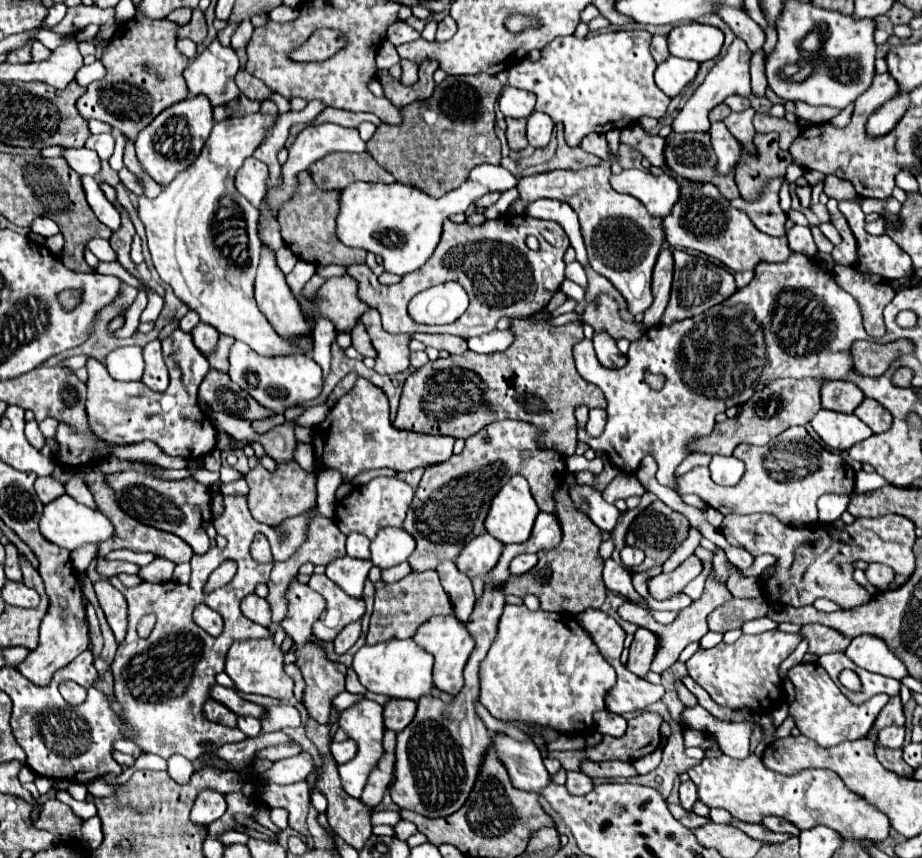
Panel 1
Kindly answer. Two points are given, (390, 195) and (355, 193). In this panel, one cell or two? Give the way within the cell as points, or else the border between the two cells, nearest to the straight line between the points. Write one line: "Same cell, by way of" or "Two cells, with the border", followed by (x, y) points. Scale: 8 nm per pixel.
Same cell, by way of (373, 201)

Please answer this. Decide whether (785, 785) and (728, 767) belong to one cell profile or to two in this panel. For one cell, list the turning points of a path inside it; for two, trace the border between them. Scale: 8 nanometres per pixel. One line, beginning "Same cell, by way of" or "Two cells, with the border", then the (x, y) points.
Same cell, by way of (786, 795)

